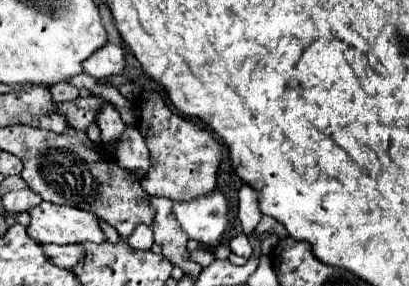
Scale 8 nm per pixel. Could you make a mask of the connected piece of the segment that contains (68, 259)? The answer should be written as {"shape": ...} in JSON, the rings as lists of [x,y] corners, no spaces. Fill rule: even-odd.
{"shape":[[[46,244],[44,250],[46,250],[46,256],[60,268],[74,268],[86,256],[86,250],[80,244],[74,244],[74,246]]]}

